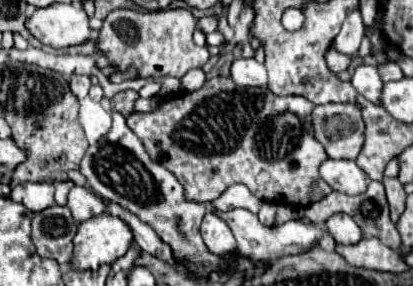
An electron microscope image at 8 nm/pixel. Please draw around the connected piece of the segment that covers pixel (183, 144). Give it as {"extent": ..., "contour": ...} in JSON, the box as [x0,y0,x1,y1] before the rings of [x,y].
{"extent":[128,78,332,208],"contour":[[[210,78],[196,92],[182,92],[174,98],[162,100],[156,110],[148,114],[134,112],[128,116],[128,128],[142,140],[150,158],[168,168],[184,186],[184,196],[190,202],[212,202],[232,184],[244,184],[260,200],[284,206],[306,208],[322,200],[332,188],[322,182],[318,168],[328,154],[314,138],[312,114],[314,104],[304,96],[276,96],[268,88],[236,86],[230,78]]]}

